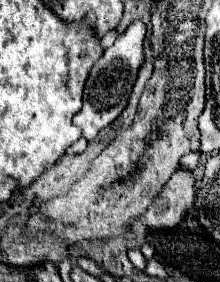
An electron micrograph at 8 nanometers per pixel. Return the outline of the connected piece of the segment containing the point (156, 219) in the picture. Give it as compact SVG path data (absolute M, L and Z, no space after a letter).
M177 168L163 190L153 198L145 212L149 228L173 228L181 222L195 198L195 174L187 168Z

